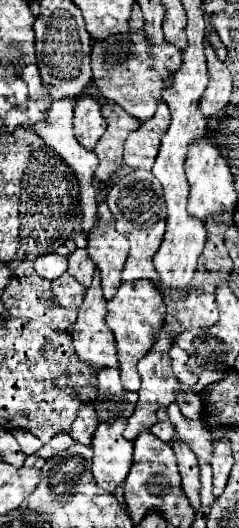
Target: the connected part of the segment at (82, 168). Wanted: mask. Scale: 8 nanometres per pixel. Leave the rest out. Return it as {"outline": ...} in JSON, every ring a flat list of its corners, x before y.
{"outline":[[63,99,63,101,53,101,51,105,51,111,47,111,47,121,43,123,37,123,33,127,35,133,39,133,39,137,49,145,53,147,65,161,67,165,75,171,77,179,79,179,79,185,81,185,81,211,83,211,83,229,85,233,89,233,89,229,93,227,95,223,95,215,97,215,97,201,95,201,95,189,91,185,91,179,95,175,95,169,99,165,99,159,95,153,87,151,83,145,79,145,79,141,73,137,73,105,69,99]]}

